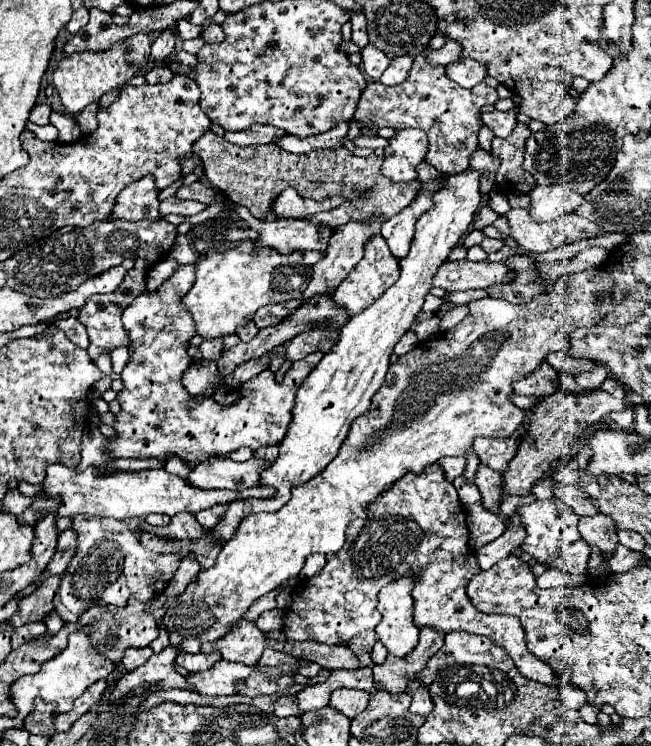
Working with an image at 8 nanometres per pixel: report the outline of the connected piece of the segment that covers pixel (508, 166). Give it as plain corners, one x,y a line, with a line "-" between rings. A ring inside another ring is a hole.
517,123
513,133
505,139
493,137
491,151
501,159
501,167
496,173
496,183
513,186
521,193
531,193
535,189
535,179
521,167
525,155
525,141
529,139
531,131
527,125

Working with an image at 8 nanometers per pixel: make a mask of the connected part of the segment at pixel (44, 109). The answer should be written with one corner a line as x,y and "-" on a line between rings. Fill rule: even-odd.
35,105
31,111
29,121
35,125
47,125
49,123
49,115
51,115
51,107
49,105

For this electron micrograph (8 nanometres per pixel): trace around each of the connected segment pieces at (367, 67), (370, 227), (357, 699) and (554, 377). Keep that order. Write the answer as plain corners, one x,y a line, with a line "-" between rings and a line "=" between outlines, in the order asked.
367,45
361,51
361,55
363,55
363,71
373,81
377,81
381,77
381,73
389,67
389,61
391,61
383,51
375,49
373,45
=
371,221
371,223
347,223
339,229
335,229
331,241
329,241
329,247
325,251
325,257
323,261
315,263
313,265
313,275
311,275
311,281
307,285
307,289
303,291
303,299
305,301
311,301
313,297
321,297
321,295
331,295
339,283
351,273
351,269
363,259
363,245
367,239
371,239
373,235
377,235
381,229
381,221
=
337,689
331,695
331,707
345,713
347,717
355,717
357,713
361,713
367,707
367,699
369,693
367,691
359,691
359,689
=
545,361
533,373
529,373
523,381
513,383
513,393
529,395
529,397
547,397
559,389
559,373

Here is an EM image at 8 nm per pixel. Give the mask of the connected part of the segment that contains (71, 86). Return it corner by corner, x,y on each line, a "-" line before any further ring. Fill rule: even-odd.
137,33
129,39
117,41
115,45
111,45
111,49
107,51
83,51
83,53
73,53
67,55
59,67
53,73
53,85
65,105
65,109
71,115
81,113
89,103
99,101
99,97
119,85
125,85
131,77
139,75
141,69
145,67
149,53
151,51
151,41
149,35

